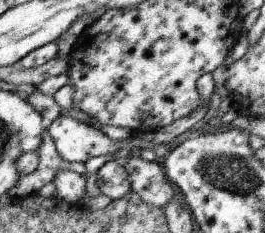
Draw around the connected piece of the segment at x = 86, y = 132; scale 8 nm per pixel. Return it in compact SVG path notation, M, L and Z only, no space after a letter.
M59 114L46 129L56 152L66 163L85 163L91 157L107 155L123 147L129 148L129 138L112 140L99 129L81 123L69 115Z

